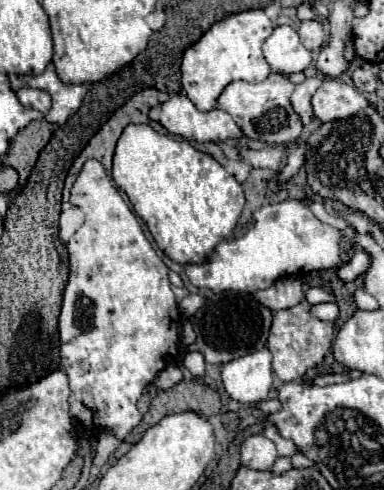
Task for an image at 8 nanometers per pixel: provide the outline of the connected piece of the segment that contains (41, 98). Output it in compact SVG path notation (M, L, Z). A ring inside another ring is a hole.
M21 88L17 92L17 98L19 98L19 102L23 106L35 108L35 110L39 110L43 114L47 114L49 108L51 108L51 96L49 96L49 92L39 90L39 88Z

